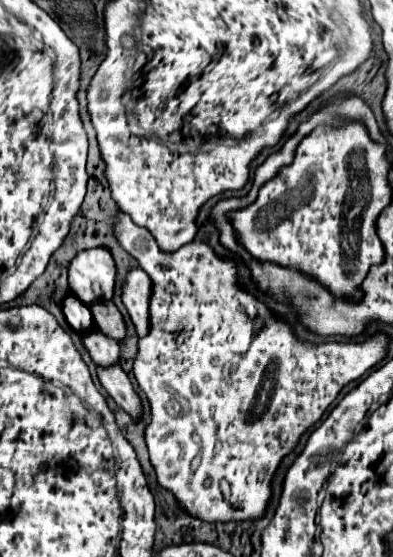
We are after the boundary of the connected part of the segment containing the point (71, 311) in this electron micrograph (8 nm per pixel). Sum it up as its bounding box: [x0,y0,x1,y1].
[61,294,93,332]

